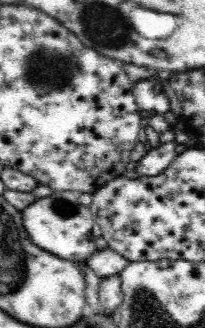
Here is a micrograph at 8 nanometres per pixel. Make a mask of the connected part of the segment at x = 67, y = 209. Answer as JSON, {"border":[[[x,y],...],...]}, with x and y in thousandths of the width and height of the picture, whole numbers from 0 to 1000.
{"border":[[[268,582],[239,601],[200,601],[180,613],[161,613],[161,625],[122,631],[102,643],[112,655],[112,692],[132,704],[141,735],[161,735],[161,747],[180,747],[190,759],[220,759],[229,771],[259,771],[317,796],[346,802],[405,802],[415,790],[434,790],[444,777],[473,771],[444,698],[463,686],[463,662],[444,649],[444,631],[385,625],[366,619],[356,588],[288,588]]]}

